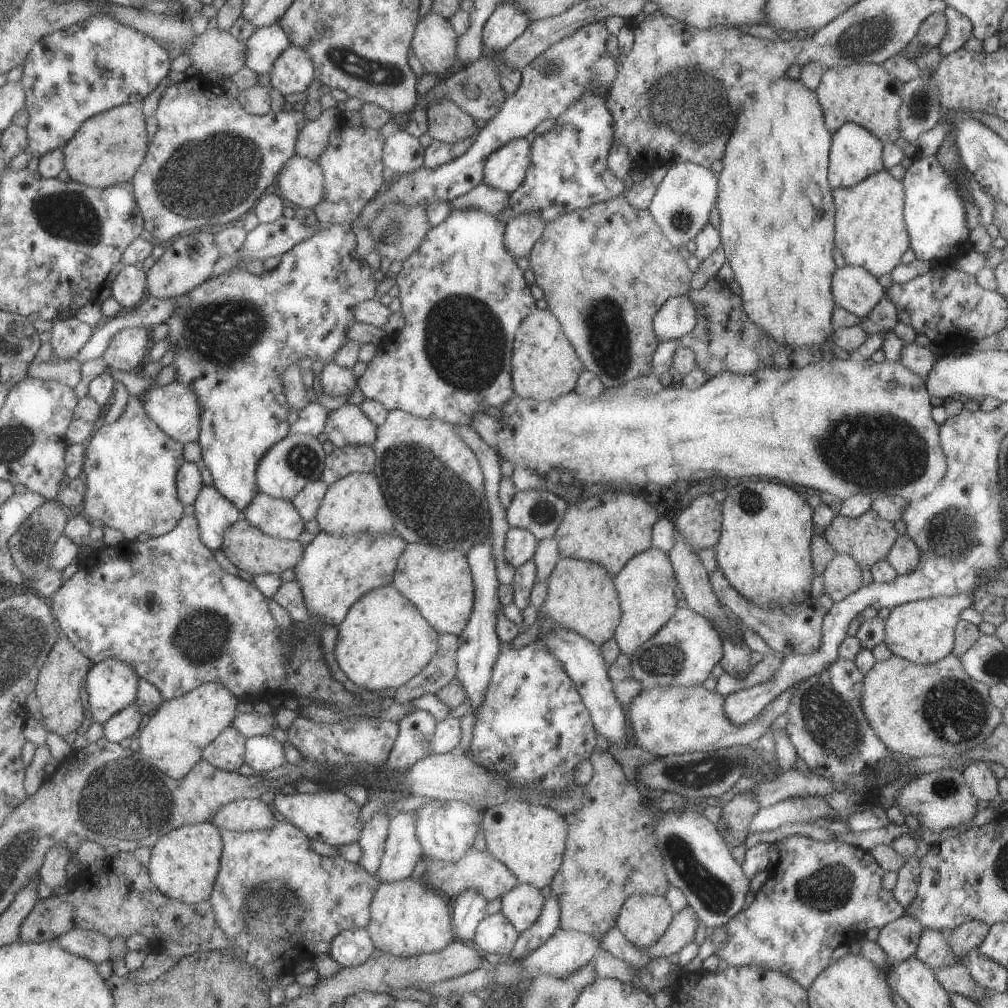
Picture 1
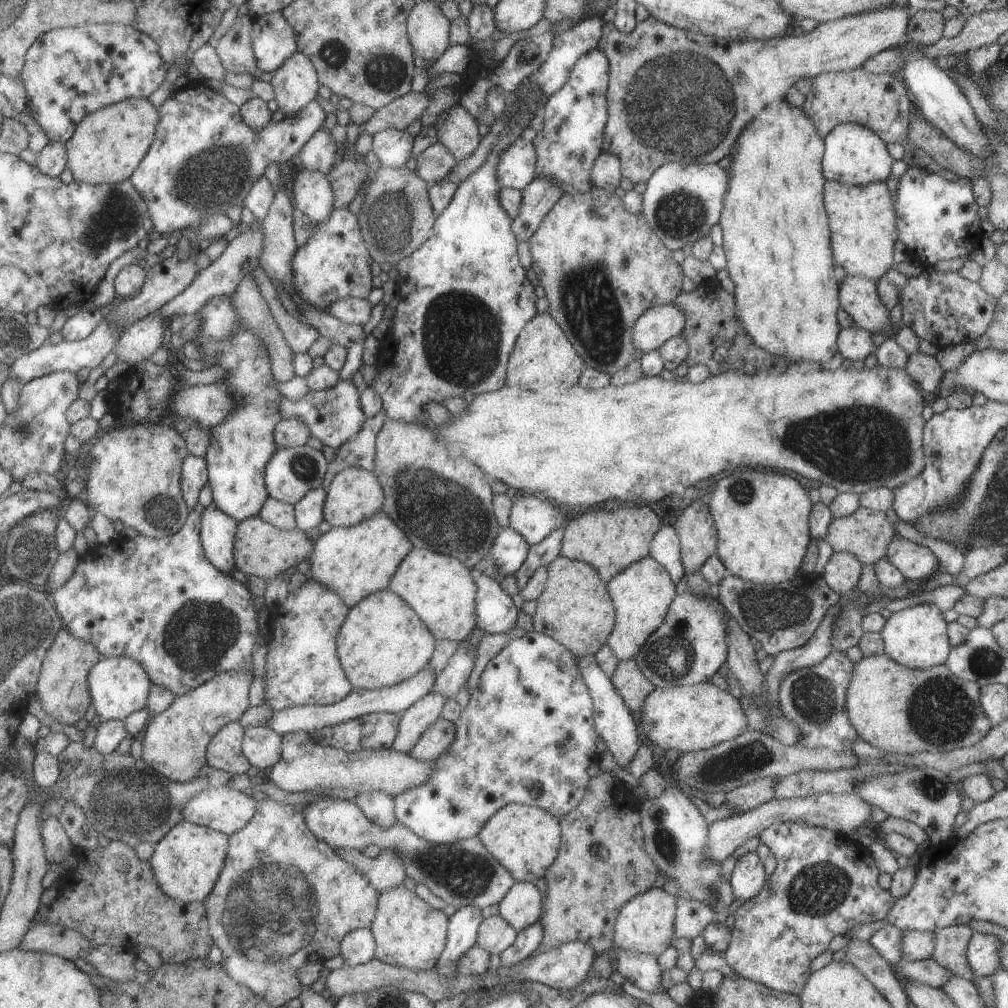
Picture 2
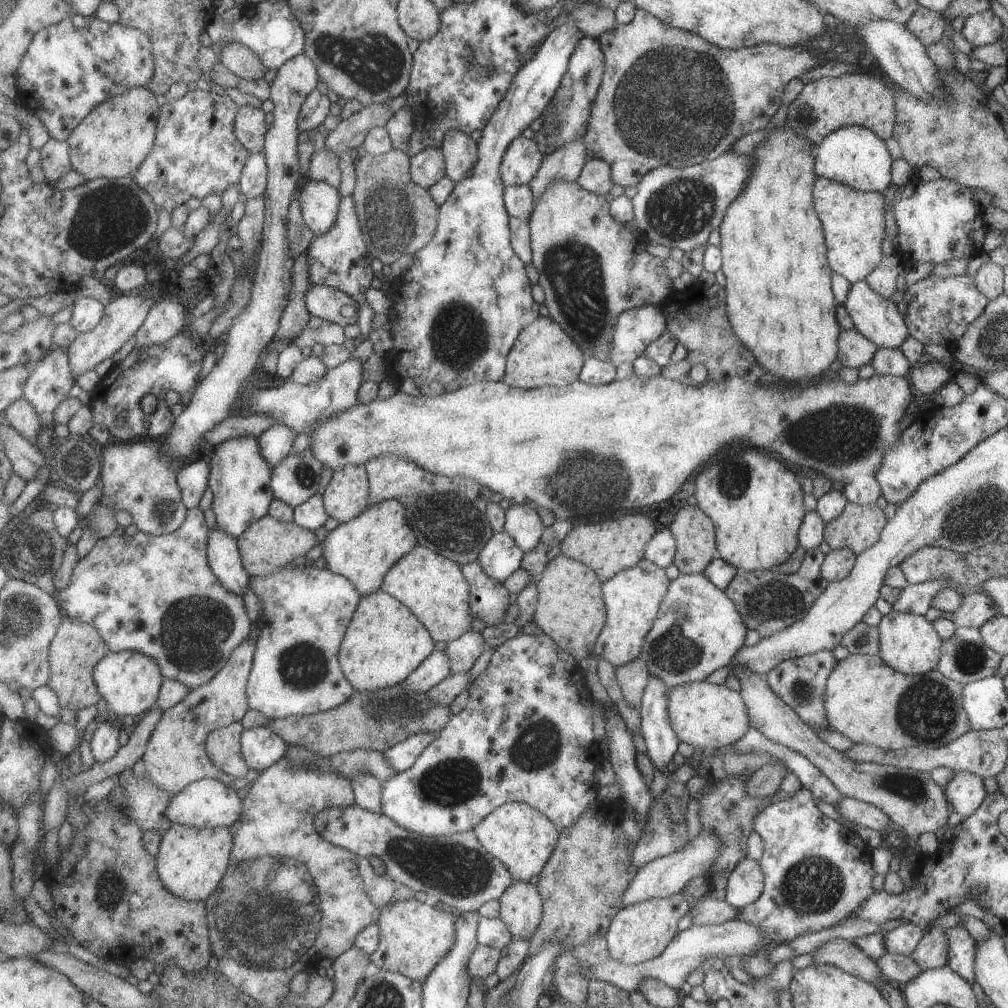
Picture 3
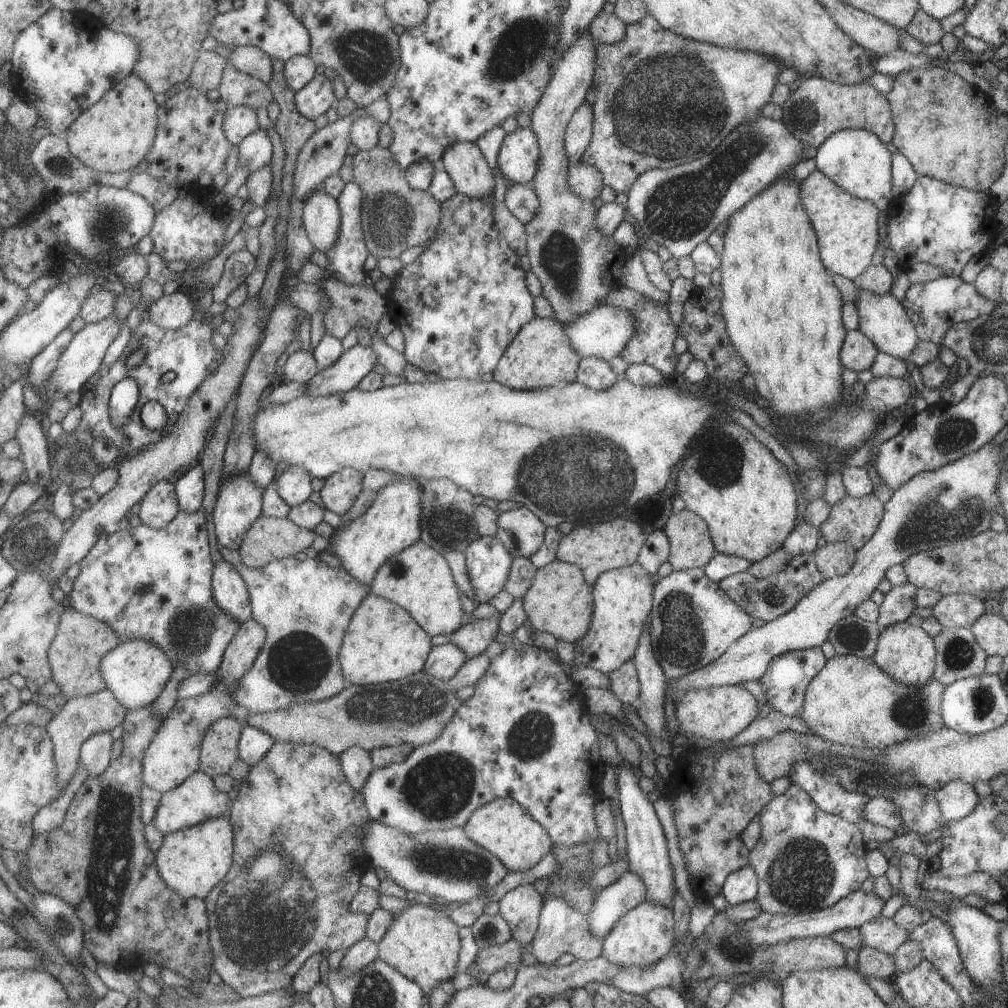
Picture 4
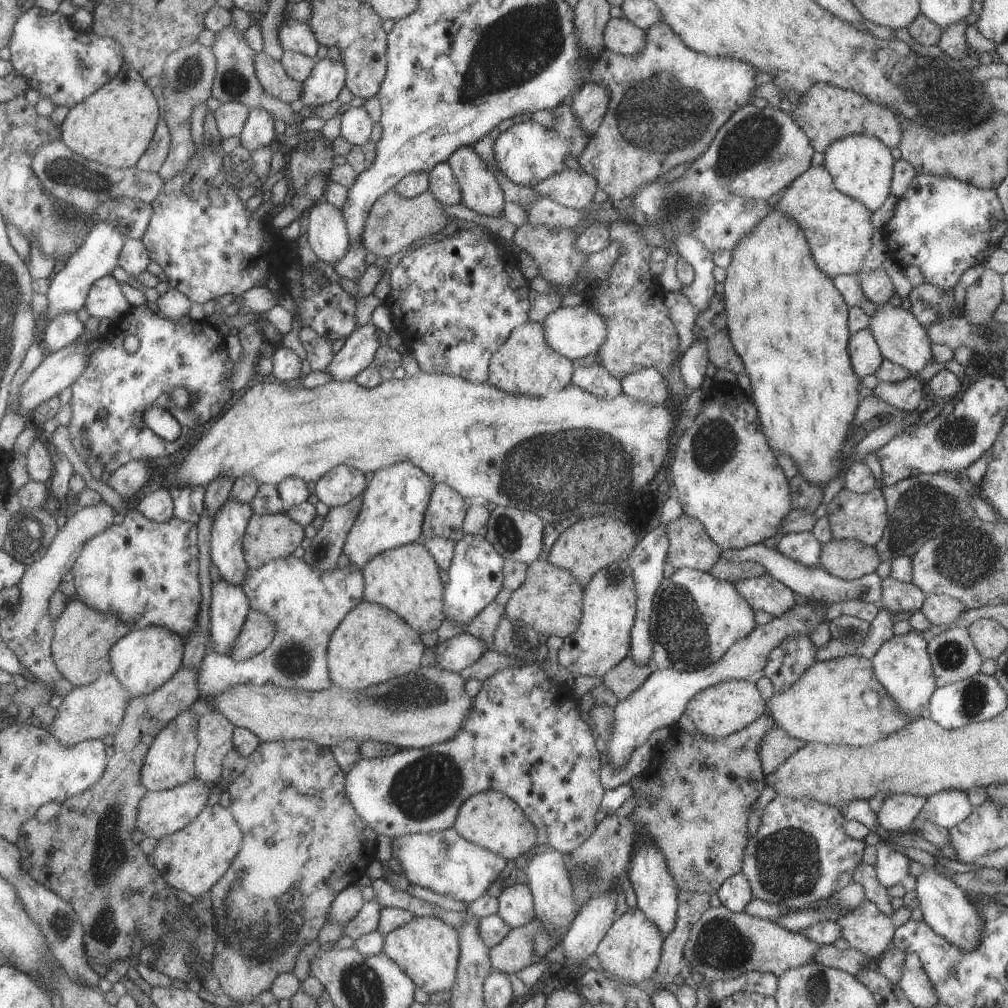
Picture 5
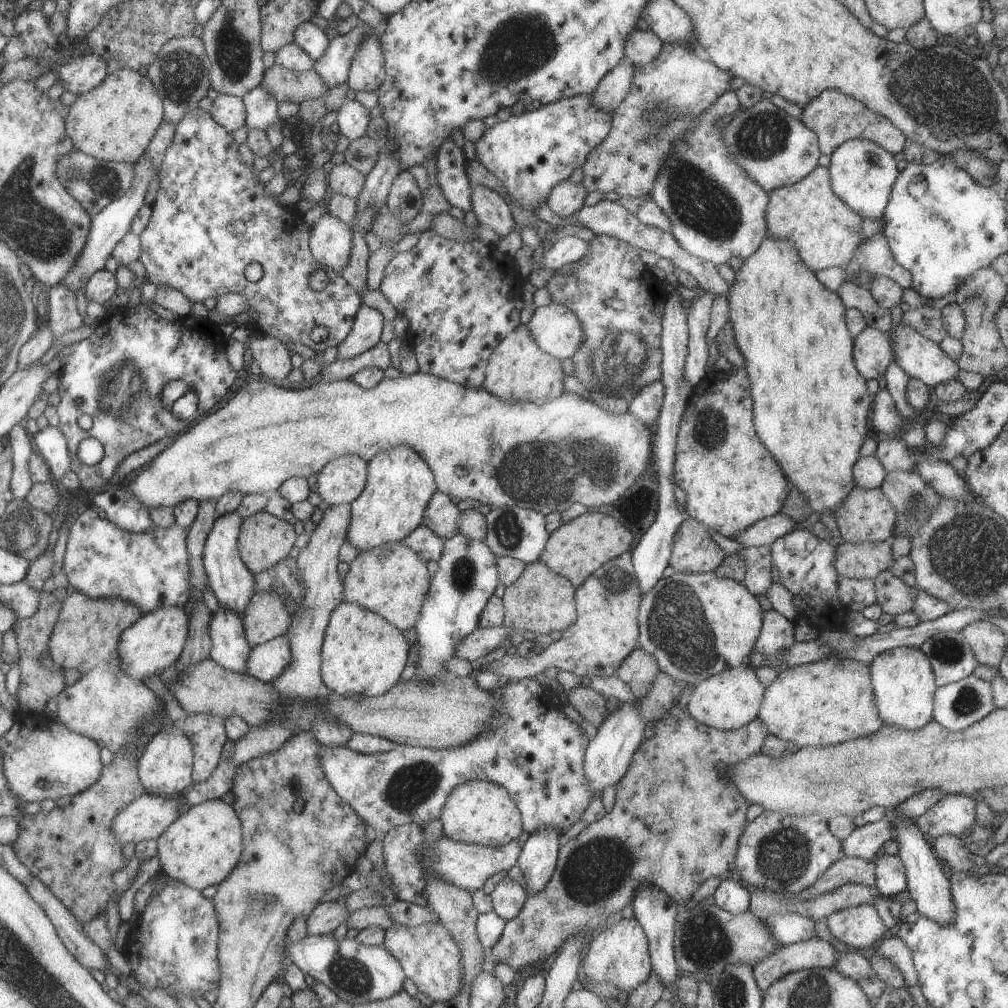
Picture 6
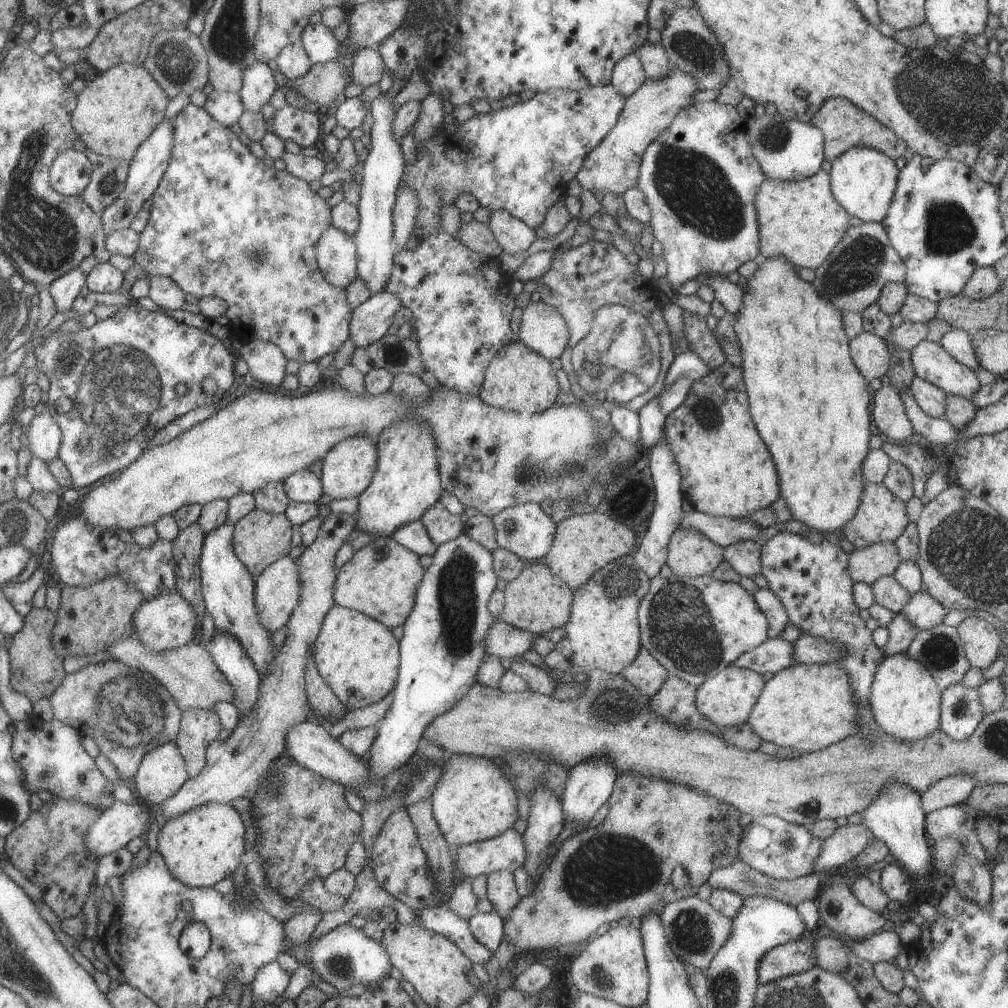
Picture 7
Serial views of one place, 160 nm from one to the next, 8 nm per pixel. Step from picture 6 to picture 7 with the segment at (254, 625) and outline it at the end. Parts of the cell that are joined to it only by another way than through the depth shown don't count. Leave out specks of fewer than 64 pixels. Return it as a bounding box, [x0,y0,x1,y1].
[254,555,301,633]

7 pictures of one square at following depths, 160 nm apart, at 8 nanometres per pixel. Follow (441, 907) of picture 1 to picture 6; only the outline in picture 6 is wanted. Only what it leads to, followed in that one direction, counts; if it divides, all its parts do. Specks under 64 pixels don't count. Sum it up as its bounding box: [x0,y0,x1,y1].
[382,921,461,1002]

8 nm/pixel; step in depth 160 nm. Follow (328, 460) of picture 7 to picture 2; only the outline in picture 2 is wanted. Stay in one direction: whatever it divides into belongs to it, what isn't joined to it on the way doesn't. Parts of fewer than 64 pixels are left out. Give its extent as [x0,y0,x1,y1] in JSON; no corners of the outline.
[322,468,384,527]

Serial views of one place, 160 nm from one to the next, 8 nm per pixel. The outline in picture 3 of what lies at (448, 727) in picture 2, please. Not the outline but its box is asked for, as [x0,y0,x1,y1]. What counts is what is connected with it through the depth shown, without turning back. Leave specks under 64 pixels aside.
[382,732,436,772]

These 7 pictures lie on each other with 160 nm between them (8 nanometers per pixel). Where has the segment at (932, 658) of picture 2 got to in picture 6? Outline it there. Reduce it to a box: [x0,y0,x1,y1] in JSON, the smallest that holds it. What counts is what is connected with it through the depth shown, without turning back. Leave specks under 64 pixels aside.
[868,647,937,730]

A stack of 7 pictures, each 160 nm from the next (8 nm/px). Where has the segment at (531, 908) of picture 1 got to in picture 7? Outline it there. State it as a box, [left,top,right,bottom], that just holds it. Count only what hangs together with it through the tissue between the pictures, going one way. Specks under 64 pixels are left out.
[486,870,520,917]

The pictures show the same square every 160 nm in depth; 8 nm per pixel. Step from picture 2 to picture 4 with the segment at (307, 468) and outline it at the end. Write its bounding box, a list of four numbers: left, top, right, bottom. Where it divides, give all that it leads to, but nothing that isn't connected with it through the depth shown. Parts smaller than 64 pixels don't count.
[275,466,312,507]

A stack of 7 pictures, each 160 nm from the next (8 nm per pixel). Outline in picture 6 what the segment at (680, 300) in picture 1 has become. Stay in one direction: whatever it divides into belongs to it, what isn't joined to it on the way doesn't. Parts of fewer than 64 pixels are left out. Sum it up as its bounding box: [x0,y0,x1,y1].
[526,303,584,361]

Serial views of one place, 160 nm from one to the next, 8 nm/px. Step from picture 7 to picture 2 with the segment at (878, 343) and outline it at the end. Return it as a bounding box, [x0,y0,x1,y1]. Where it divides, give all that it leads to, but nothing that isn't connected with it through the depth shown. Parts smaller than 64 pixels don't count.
[836,324,876,360]

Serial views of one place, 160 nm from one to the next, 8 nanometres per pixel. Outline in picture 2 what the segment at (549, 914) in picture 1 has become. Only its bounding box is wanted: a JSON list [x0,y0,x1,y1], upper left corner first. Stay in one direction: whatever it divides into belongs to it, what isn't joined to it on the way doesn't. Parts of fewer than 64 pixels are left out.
[500,919,542,966]

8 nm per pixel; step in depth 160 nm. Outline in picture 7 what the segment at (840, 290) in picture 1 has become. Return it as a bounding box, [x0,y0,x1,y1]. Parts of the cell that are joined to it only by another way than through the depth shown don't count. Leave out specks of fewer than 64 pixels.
[909,337,981,400]

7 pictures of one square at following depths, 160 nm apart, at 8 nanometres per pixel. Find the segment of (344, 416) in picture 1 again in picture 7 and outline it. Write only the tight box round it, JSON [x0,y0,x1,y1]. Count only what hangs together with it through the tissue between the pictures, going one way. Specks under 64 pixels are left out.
[348,292,400,348]

